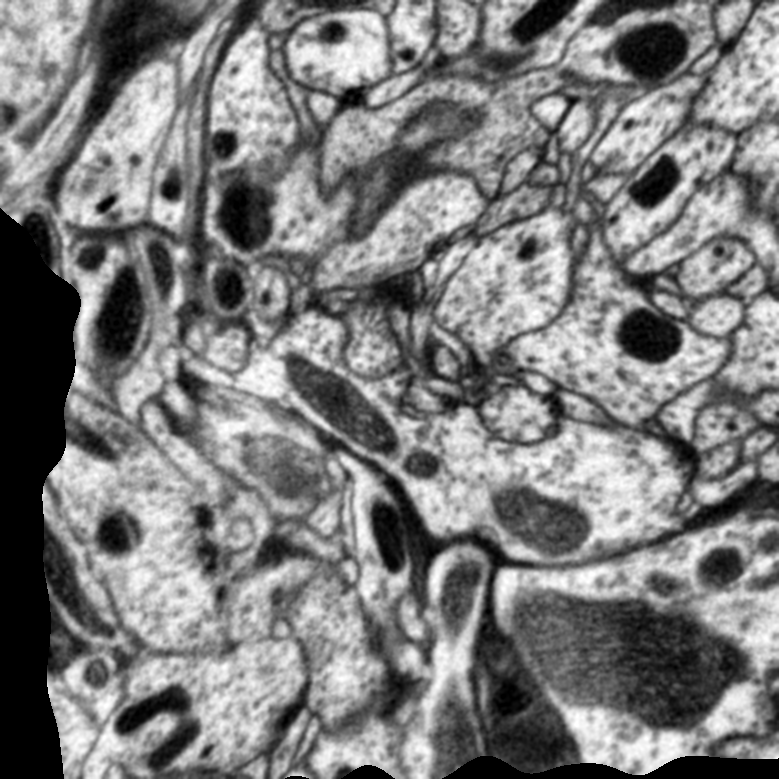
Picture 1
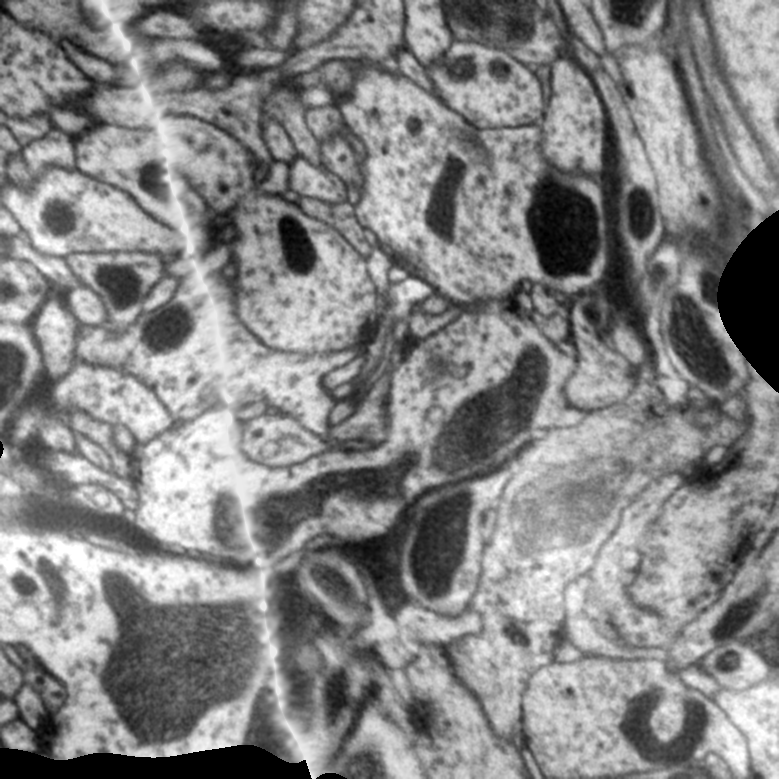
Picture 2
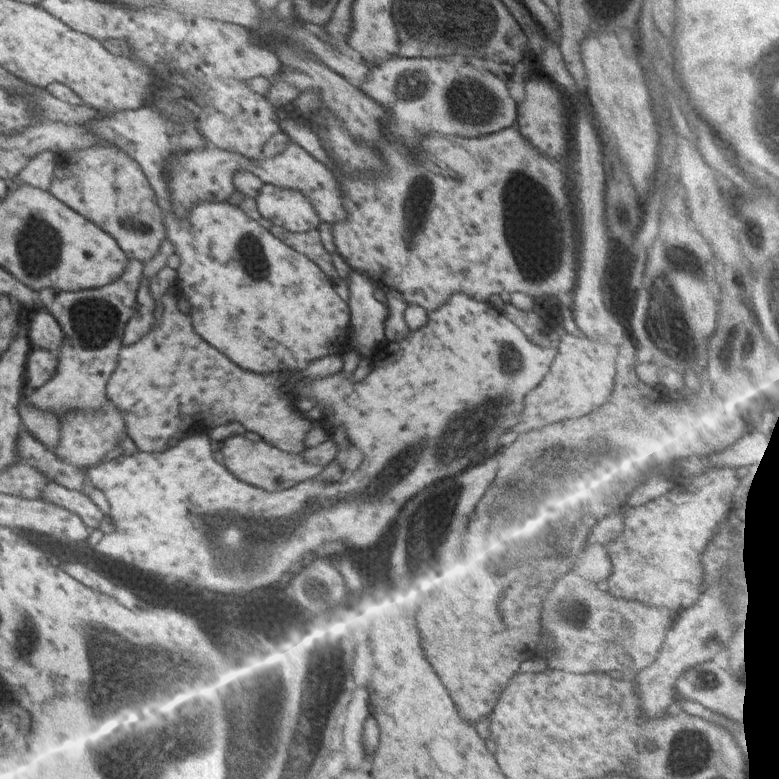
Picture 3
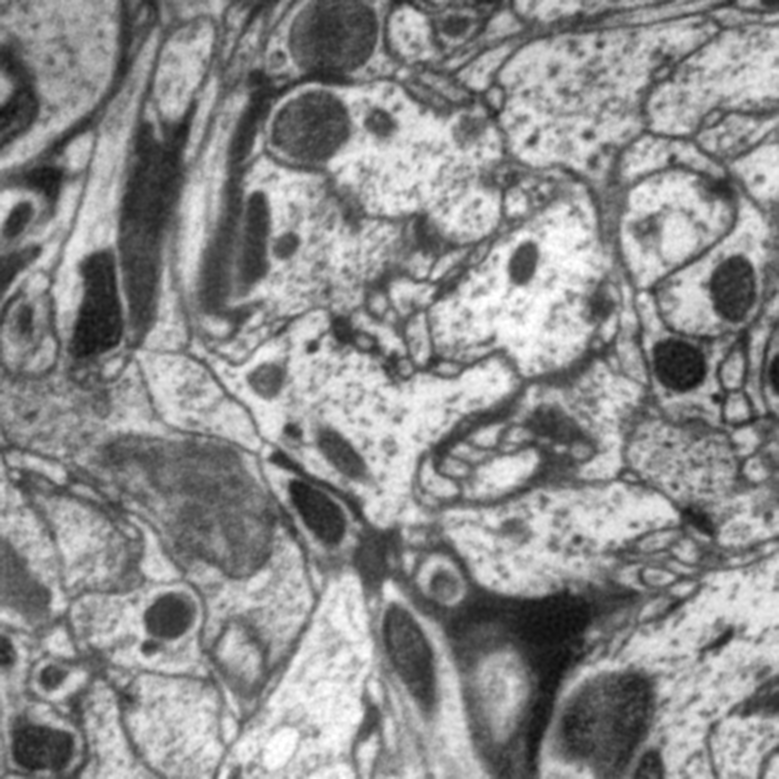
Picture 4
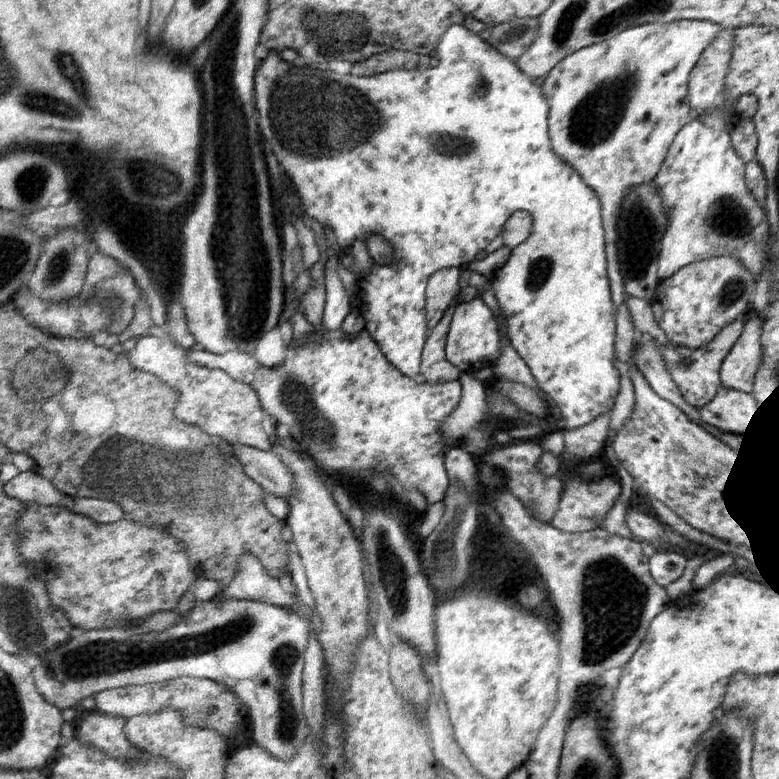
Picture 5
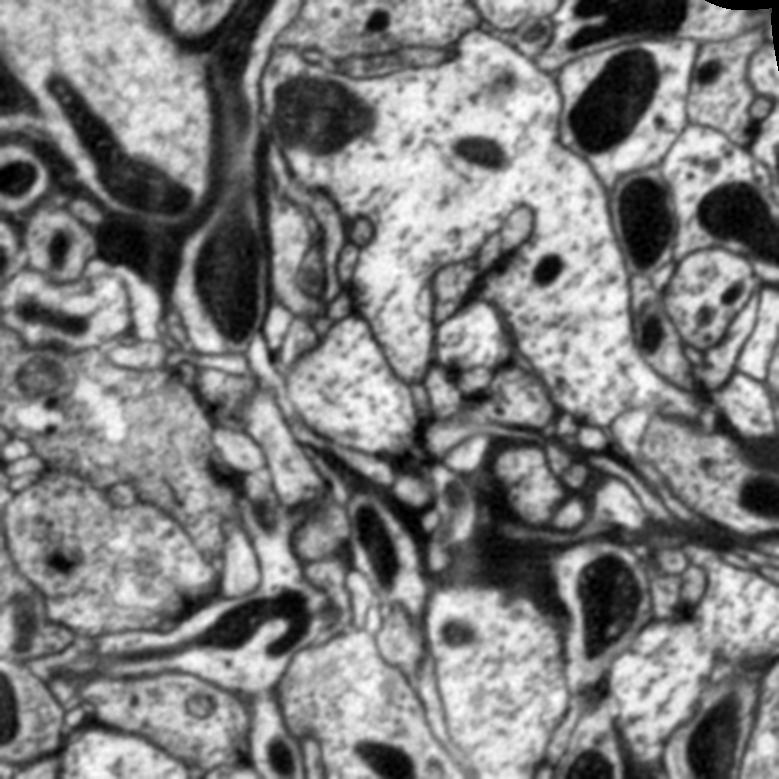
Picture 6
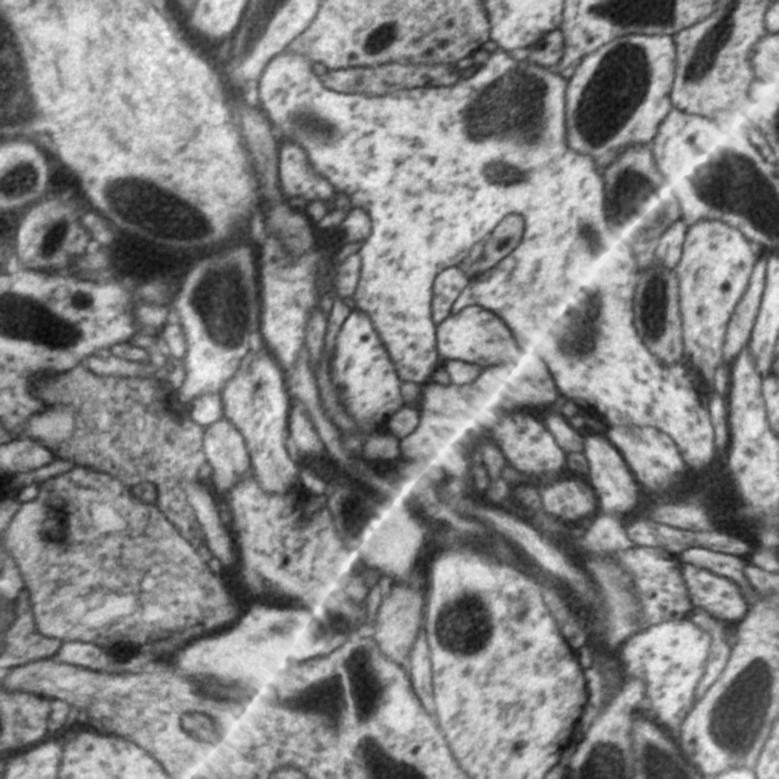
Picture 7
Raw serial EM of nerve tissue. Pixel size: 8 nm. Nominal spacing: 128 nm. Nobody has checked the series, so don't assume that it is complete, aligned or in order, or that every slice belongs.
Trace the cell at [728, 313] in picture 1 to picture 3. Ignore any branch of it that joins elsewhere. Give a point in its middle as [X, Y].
[42, 335]

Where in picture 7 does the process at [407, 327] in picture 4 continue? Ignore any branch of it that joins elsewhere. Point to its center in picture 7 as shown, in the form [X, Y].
[452, 282]

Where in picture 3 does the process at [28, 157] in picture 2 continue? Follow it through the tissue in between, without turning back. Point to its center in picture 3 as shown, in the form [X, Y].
[37, 173]

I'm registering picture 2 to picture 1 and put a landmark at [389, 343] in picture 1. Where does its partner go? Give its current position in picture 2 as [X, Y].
[429, 355]

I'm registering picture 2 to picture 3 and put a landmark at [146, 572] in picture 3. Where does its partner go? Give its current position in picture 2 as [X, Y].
[165, 538]

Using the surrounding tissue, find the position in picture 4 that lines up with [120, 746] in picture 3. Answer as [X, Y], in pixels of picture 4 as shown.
[617, 767]

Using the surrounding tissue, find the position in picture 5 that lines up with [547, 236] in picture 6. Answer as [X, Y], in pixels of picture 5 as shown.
[545, 239]

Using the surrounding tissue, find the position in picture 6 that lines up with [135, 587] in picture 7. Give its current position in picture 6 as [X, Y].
[131, 576]

